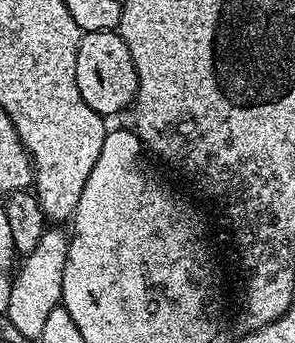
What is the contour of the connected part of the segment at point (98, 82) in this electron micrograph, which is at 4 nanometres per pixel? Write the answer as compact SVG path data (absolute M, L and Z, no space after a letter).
M87 31L79 41L79 53L75 61L75 81L83 101L102 117L128 112L137 97L137 74L135 61L117 31Z

